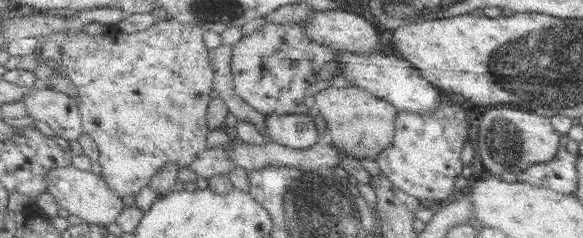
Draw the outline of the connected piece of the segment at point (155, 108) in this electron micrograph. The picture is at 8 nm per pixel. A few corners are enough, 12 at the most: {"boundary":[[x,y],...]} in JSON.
{"boundary":[[178,20],[88,36],[64,72],[107,185],[208,146],[215,65]]}

